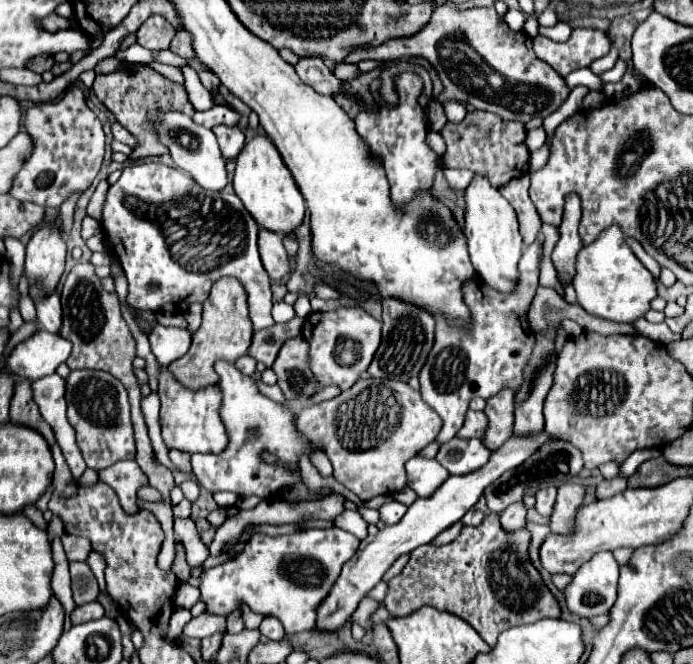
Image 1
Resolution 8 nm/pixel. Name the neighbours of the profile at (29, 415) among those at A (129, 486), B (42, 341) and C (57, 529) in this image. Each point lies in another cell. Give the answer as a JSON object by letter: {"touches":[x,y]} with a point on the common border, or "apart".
{"A":"apart","B":{"touches":[26,378]},"C":"apart"}

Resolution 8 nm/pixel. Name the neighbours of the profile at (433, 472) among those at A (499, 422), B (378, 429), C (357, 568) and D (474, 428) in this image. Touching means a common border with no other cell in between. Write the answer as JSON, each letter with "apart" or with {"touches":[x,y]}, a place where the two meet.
{"A":"apart","B":{"touches":[404,468]},"C":{"touches":[435,491]},"D":"apart"}

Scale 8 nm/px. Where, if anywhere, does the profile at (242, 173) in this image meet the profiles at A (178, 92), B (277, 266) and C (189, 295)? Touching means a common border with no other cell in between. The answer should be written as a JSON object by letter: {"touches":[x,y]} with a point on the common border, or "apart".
{"A":"apart","B":{"touches":[270,230]},"C":{"touches":[247,209]}}

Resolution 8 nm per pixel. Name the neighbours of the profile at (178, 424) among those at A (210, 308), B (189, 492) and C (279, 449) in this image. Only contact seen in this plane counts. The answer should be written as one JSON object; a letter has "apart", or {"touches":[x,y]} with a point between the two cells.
{"A":{"touches":[186,386]},"B":"apart","C":{"touches":[223,426]}}

